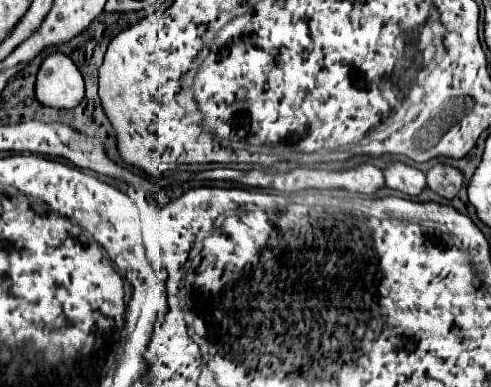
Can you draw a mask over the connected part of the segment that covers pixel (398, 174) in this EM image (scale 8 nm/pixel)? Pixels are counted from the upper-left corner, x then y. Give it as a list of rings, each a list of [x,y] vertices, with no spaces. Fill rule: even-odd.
[[[393,163],[383,173],[385,173],[387,187],[391,187],[395,191],[401,191],[401,193],[407,193],[411,197],[421,195],[423,189],[427,187],[425,175],[419,169],[403,165],[403,163]]]

